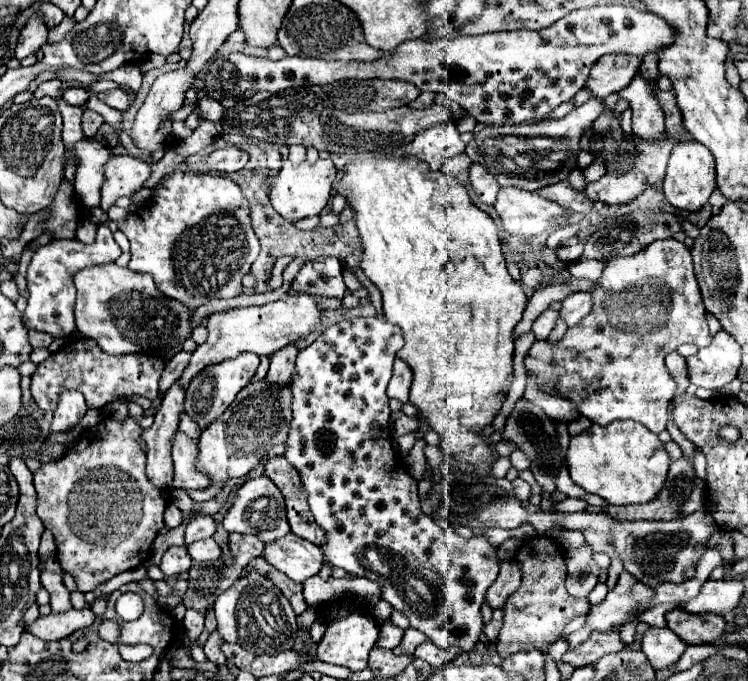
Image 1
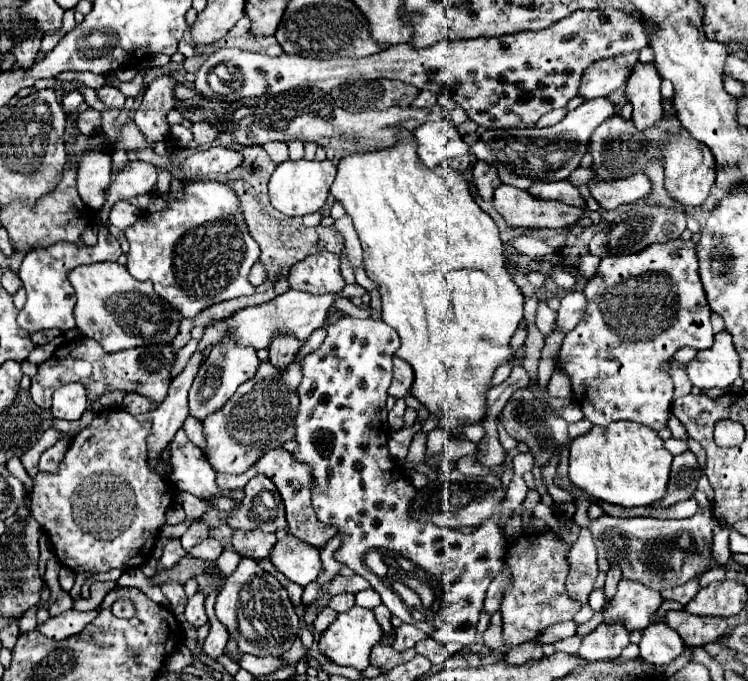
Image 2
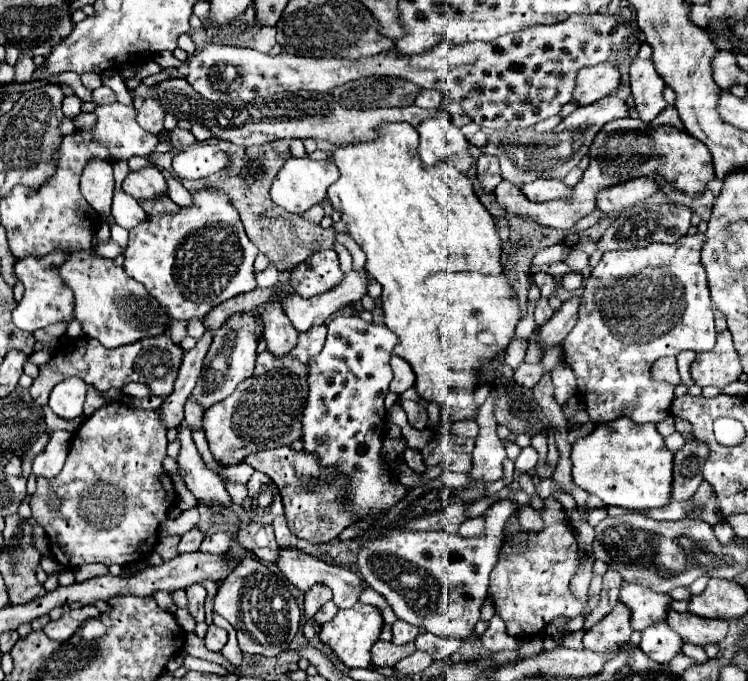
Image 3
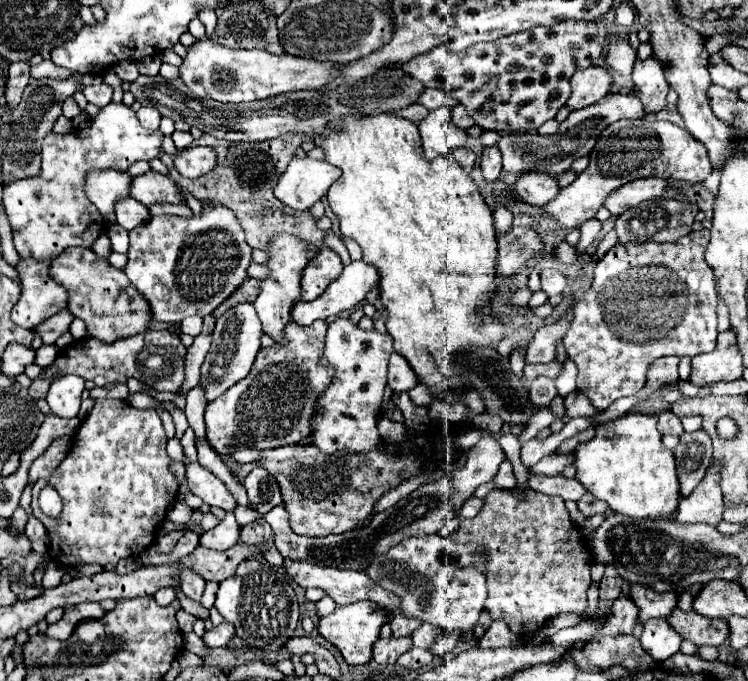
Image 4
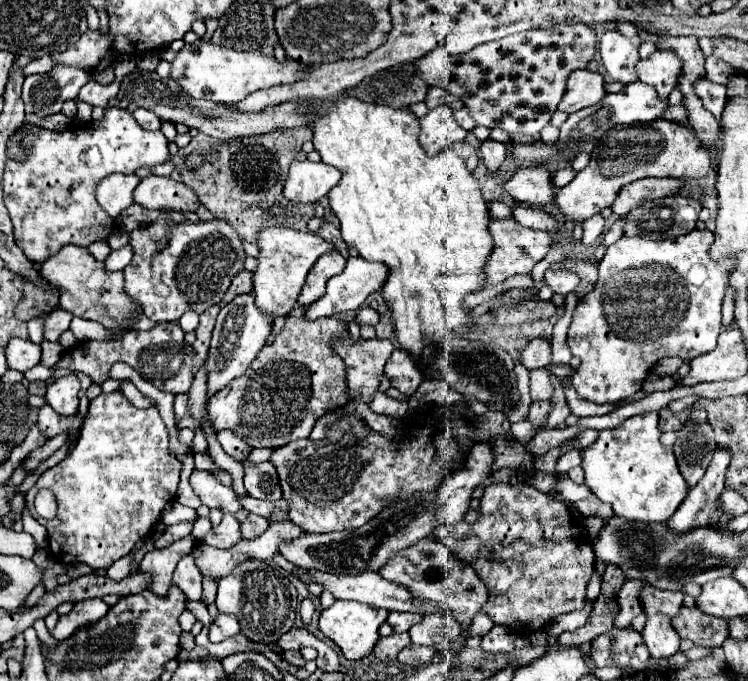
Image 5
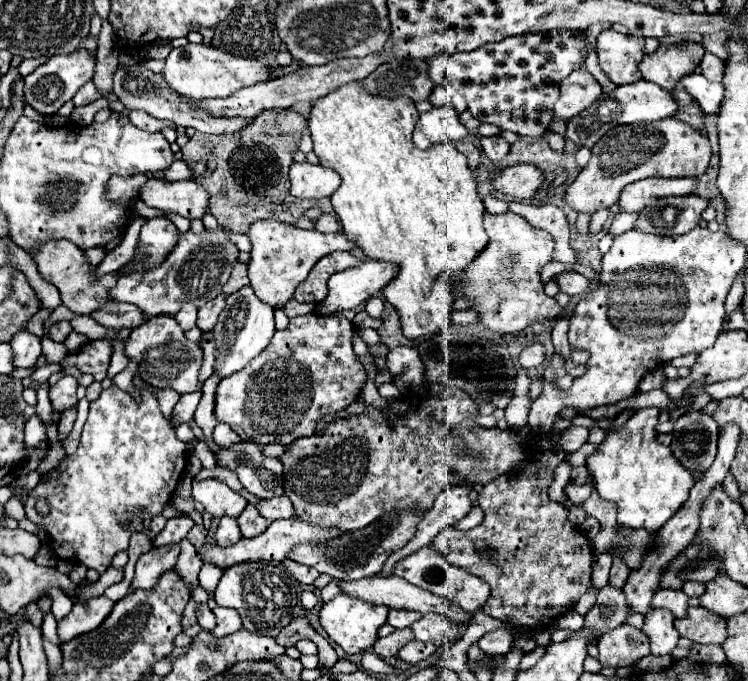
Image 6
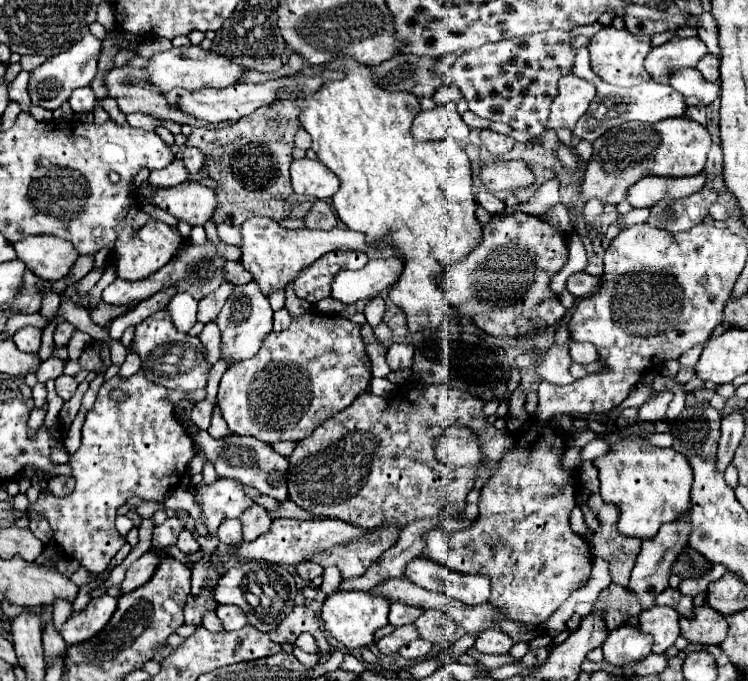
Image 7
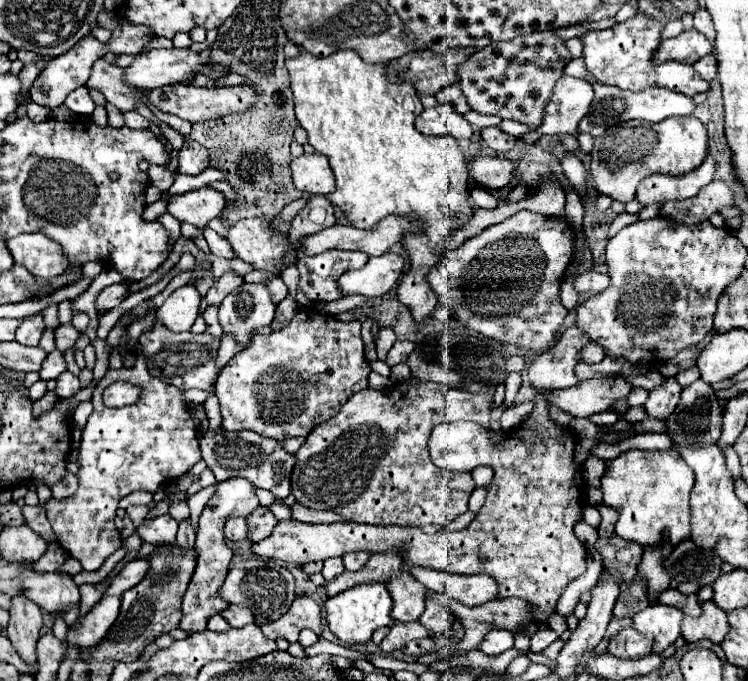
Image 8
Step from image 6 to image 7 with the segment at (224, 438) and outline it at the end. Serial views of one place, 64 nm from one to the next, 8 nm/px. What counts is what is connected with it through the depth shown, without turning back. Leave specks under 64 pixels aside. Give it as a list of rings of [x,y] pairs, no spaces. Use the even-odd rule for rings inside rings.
[[[218,406],[214,408],[214,414],[212,414],[212,424],[210,424],[208,432],[210,432],[210,436],[212,436],[212,438],[226,438],[226,436],[230,436],[230,434],[232,434],[232,432],[228,430],[228,426],[226,426],[224,418],[220,416]]]

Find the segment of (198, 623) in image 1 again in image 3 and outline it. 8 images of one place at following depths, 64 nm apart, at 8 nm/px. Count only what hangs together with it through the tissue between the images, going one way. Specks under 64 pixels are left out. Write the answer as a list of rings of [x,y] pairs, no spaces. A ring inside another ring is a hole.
[[[192,584],[186,588],[188,594],[188,612],[196,622],[204,622],[204,600],[206,600],[206,590],[202,584]]]

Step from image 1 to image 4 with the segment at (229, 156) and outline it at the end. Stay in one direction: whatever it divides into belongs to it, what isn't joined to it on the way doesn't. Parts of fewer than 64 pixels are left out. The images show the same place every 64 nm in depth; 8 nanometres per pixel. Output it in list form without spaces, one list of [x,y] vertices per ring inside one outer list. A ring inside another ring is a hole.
[[[192,146],[176,154],[174,158],[174,168],[184,176],[184,178],[198,178],[208,174],[216,166],[216,152],[212,148],[202,148],[202,146]]]

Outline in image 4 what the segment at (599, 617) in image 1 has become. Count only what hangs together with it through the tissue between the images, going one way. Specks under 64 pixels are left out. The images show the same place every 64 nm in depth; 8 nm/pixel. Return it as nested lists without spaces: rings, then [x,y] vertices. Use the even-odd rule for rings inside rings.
[[[630,584],[630,596],[638,606],[638,622],[644,624],[650,618],[666,618],[672,614],[678,602],[676,592],[654,592],[644,584]]]

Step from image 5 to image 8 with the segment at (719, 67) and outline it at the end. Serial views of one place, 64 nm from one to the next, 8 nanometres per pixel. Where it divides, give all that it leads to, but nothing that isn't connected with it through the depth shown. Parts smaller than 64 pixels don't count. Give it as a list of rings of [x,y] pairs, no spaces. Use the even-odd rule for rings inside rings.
[[[708,54],[704,58],[700,58],[696,64],[694,64],[694,70],[706,78],[706,80],[712,80],[712,76],[716,76],[716,56],[714,54]]]

